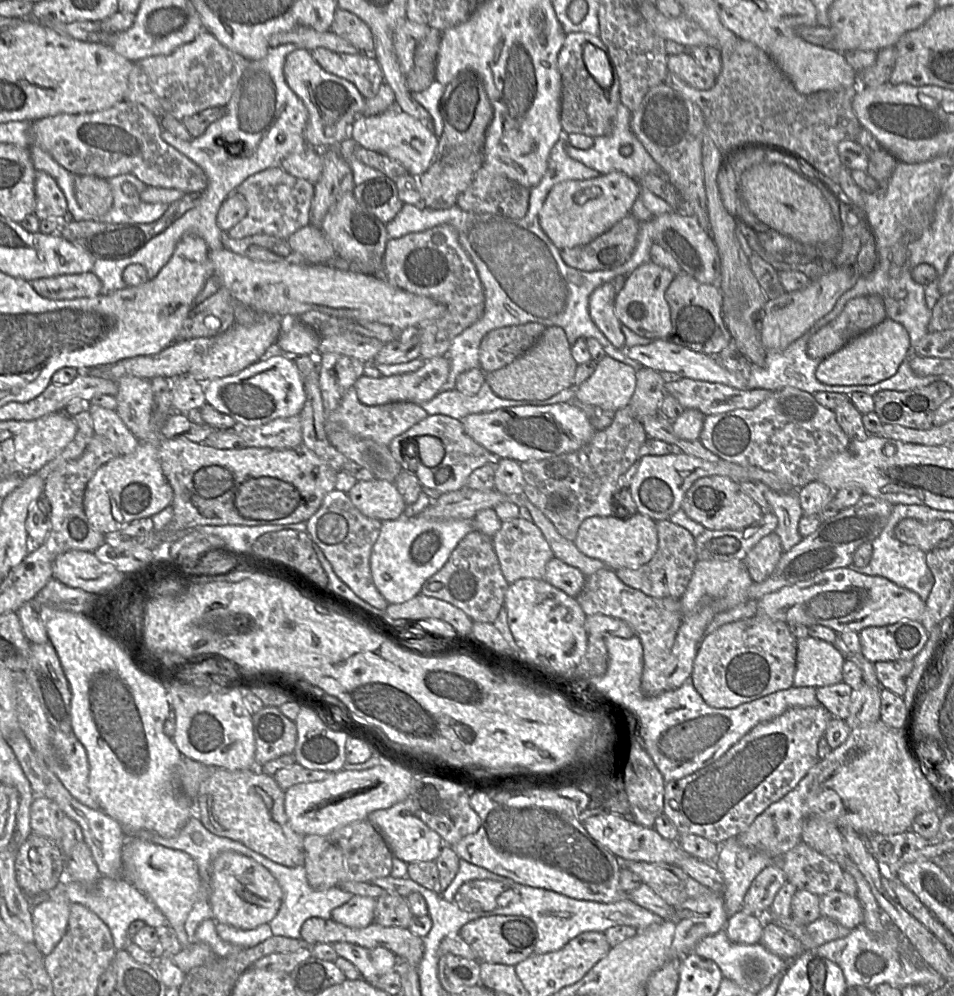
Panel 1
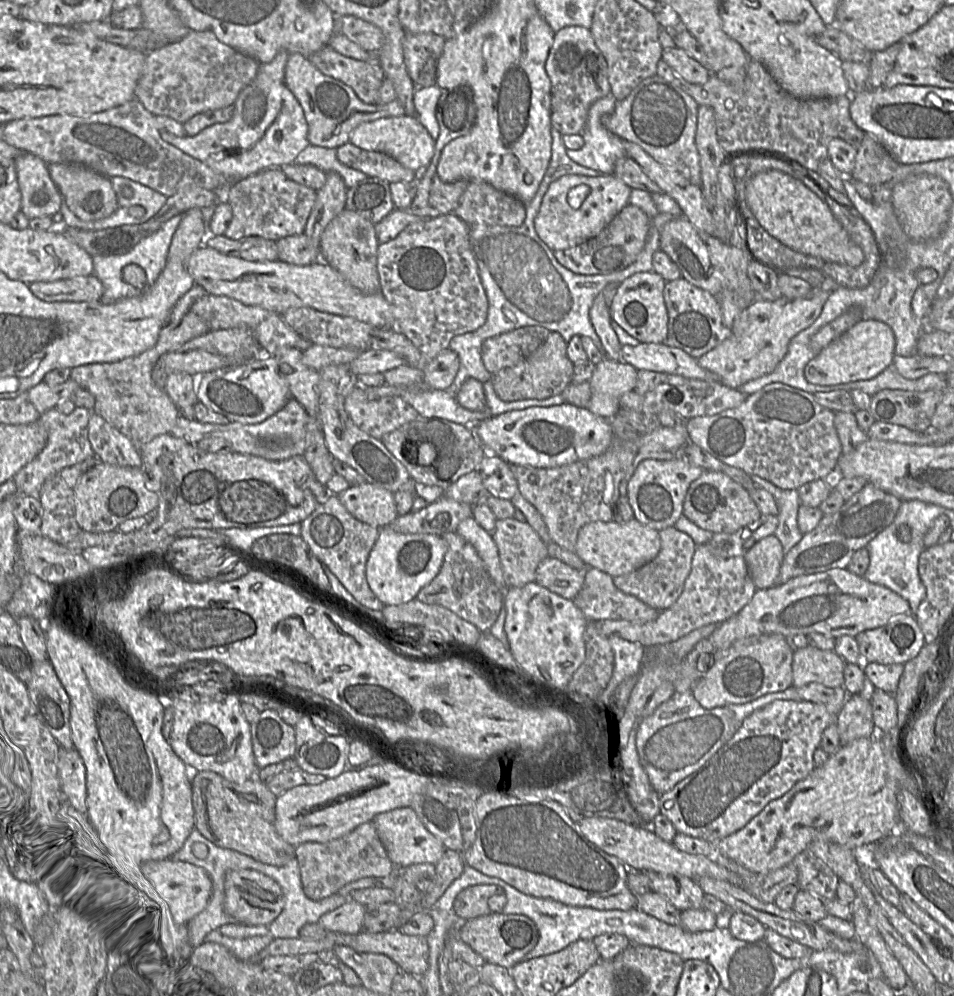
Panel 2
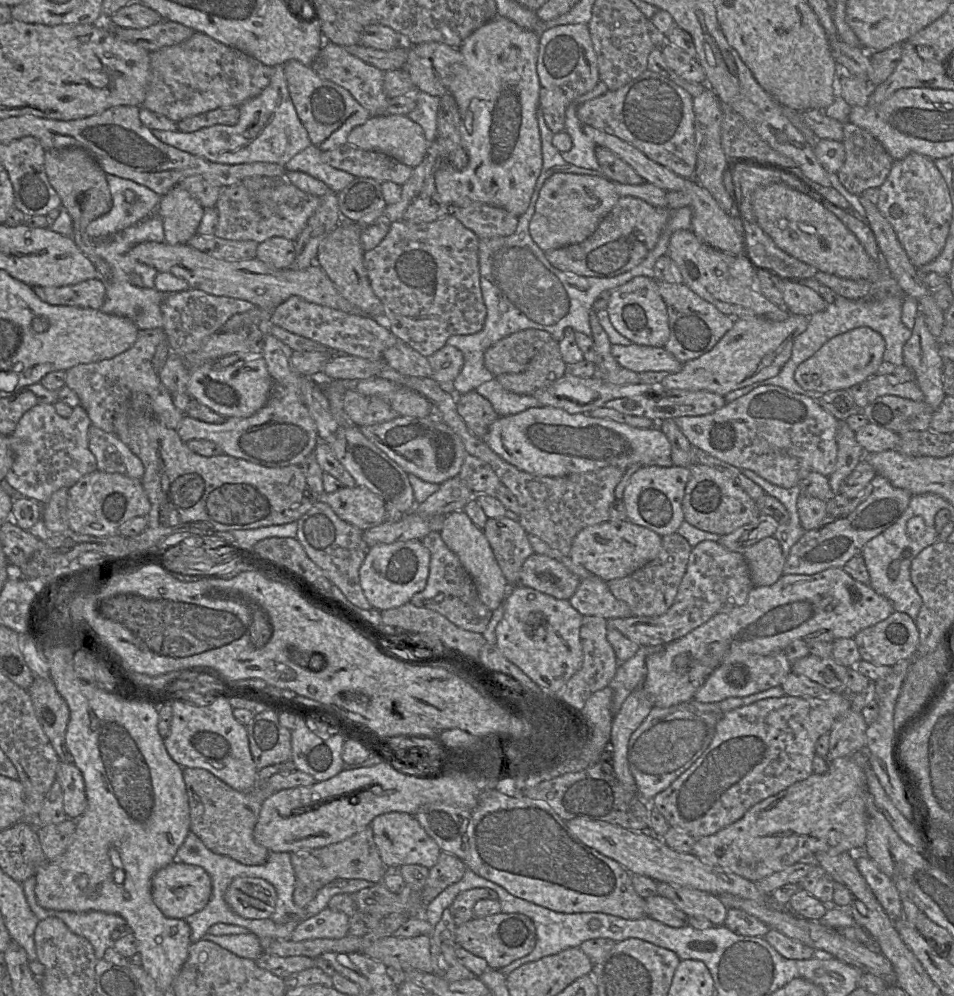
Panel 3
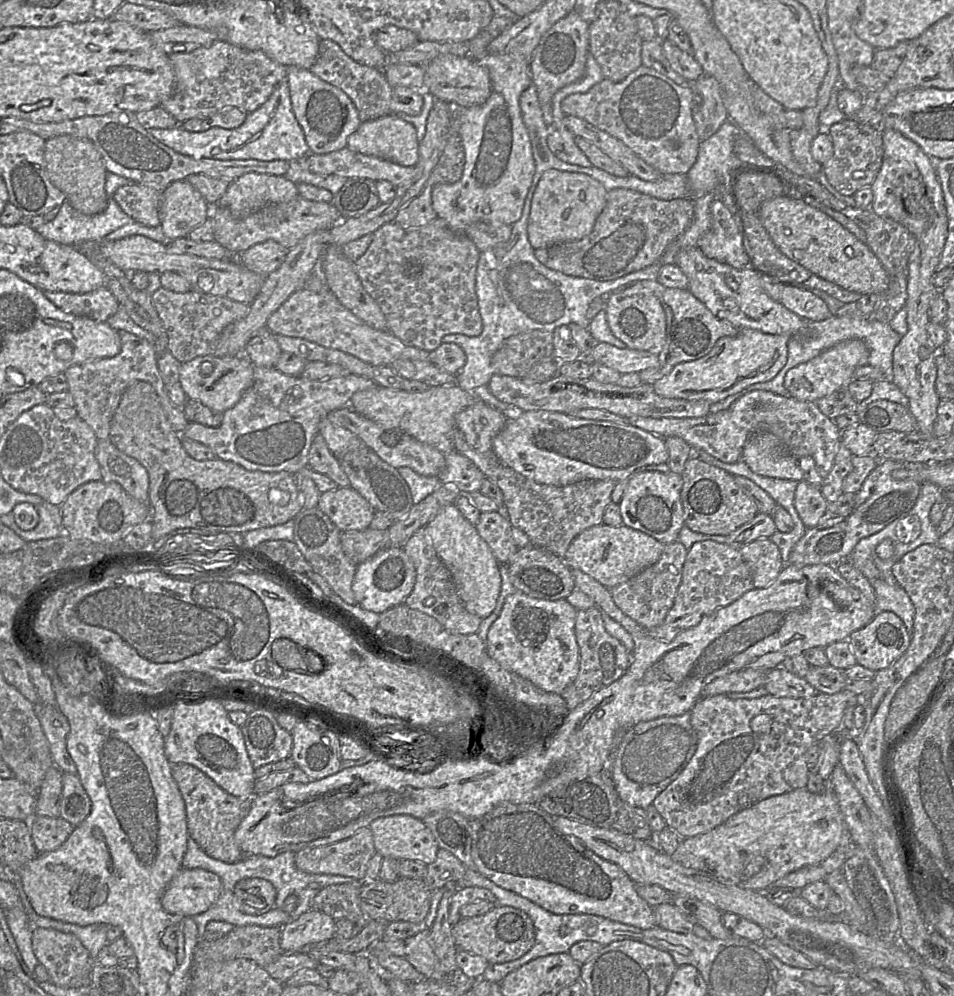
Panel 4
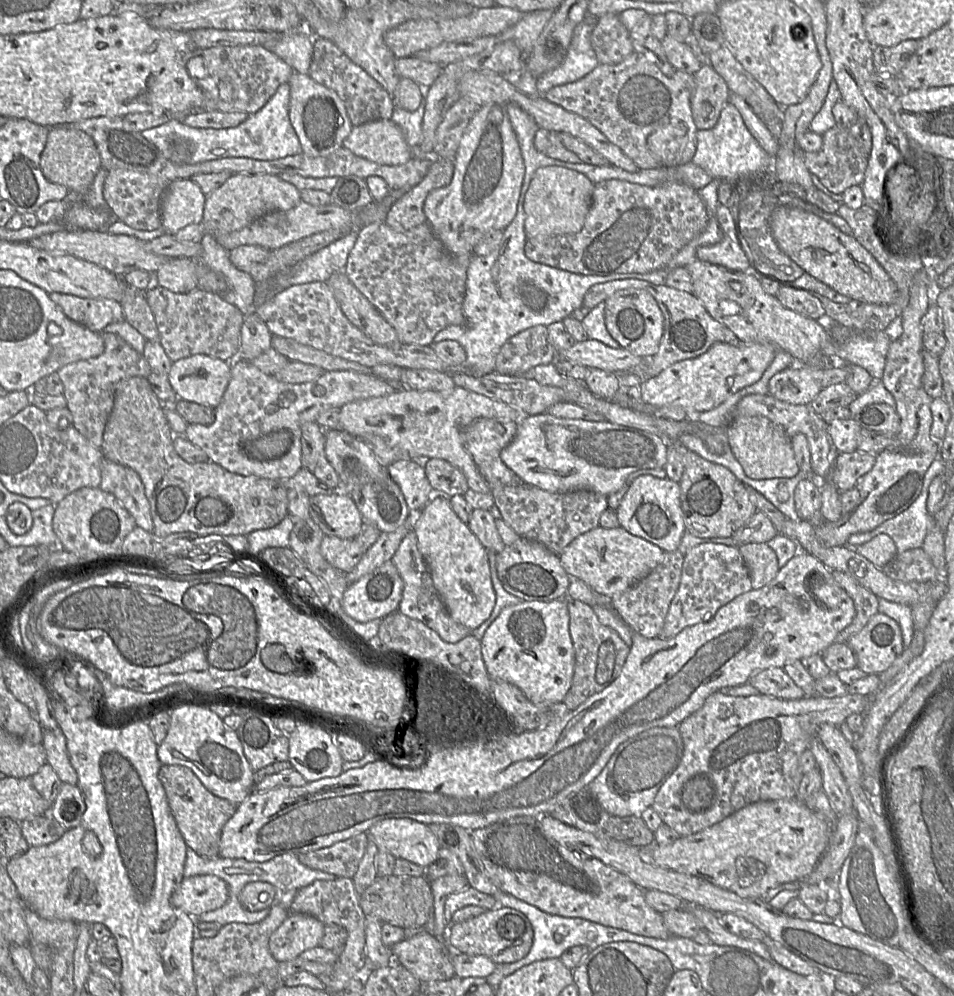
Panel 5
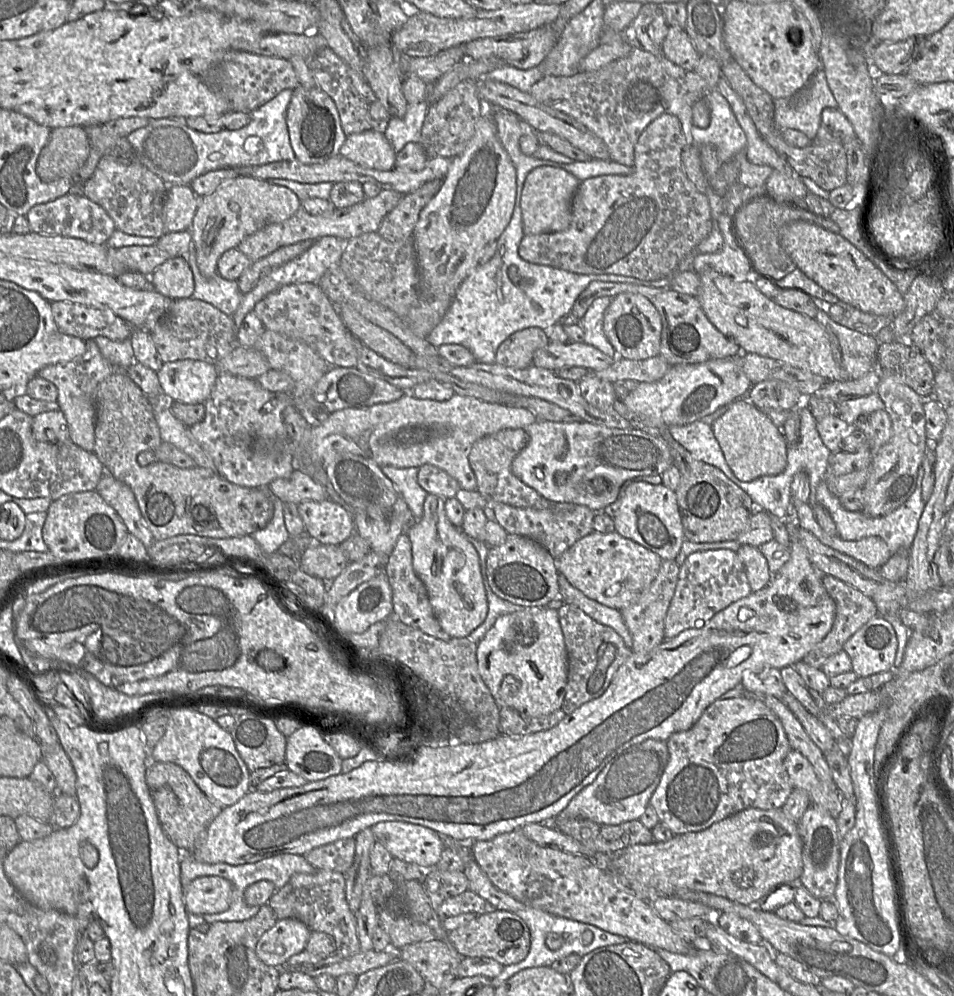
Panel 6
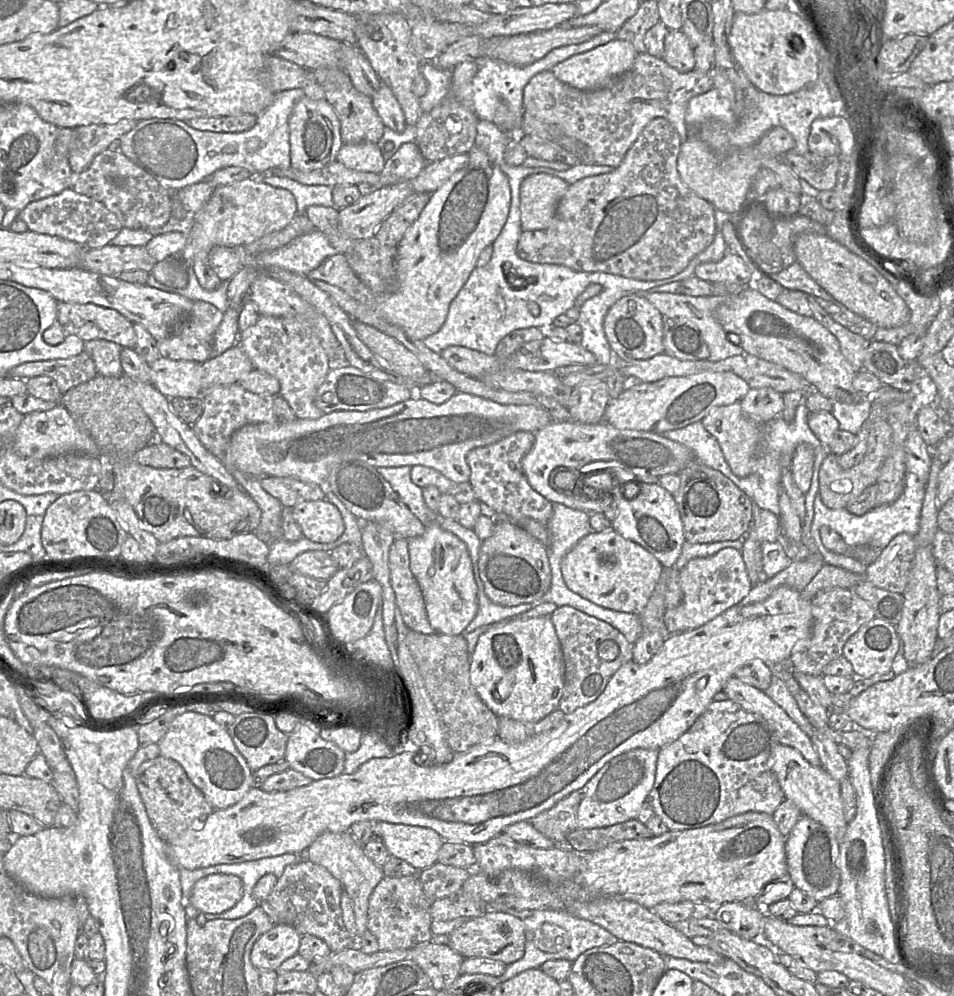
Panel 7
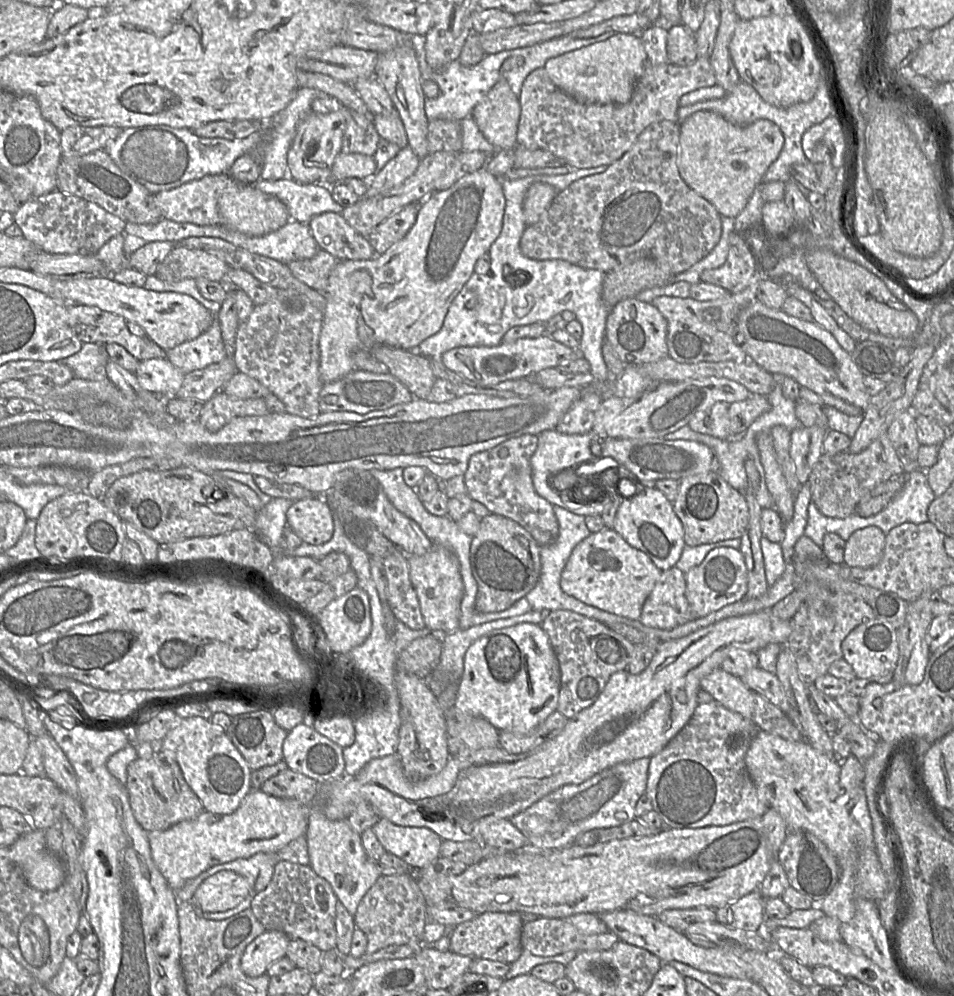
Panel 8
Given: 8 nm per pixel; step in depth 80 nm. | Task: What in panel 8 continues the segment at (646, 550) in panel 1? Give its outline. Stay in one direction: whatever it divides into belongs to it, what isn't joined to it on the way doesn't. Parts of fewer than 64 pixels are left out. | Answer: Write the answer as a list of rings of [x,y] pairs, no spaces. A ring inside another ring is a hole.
[[[613,529],[591,533],[573,549],[561,573],[564,593],[600,610],[639,620],[642,607],[662,571],[642,551],[630,546]]]

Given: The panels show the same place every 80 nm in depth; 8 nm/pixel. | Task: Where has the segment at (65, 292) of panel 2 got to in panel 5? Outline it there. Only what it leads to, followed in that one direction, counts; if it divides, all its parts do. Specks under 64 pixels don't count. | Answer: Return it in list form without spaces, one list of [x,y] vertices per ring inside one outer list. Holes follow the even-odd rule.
[[[51,293],[49,297],[69,319],[93,332],[102,333],[106,326],[125,320],[120,303],[112,299],[80,298],[60,293]]]

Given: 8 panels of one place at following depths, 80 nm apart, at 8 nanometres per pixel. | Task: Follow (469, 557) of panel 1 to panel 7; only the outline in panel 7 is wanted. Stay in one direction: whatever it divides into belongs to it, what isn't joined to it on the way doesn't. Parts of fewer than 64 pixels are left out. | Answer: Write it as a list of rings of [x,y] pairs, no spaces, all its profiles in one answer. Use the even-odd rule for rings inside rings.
[[[395,539],[389,550],[390,583],[403,622],[412,631],[436,633],[430,625],[421,588],[409,566],[408,539]]]

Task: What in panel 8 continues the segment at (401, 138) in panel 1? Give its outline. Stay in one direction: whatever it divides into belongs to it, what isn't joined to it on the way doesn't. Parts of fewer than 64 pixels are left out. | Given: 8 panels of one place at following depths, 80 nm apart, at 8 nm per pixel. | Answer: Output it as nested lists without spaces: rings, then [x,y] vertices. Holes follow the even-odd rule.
[[[340,152],[330,170],[330,178],[333,183],[345,182],[350,178],[369,180],[377,171],[374,156]]]

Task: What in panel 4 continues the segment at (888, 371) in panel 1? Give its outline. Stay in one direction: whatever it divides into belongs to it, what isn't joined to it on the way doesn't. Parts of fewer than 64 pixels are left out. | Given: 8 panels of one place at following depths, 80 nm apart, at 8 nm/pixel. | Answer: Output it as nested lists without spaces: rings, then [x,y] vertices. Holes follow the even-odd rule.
[[[845,340],[823,351],[817,357],[791,368],[785,375],[787,396],[801,401],[816,402],[822,397],[847,385],[853,380],[858,367],[868,365],[869,350],[862,340]]]

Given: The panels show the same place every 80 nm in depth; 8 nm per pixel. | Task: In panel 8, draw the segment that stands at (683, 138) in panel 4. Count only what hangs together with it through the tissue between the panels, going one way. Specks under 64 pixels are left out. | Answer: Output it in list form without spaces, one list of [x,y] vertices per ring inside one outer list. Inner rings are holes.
[[[698,57],[689,66],[677,66],[670,62],[655,65],[647,59],[629,102],[585,104],[559,89],[545,69],[538,68],[526,77],[518,97],[521,111],[517,145],[549,151],[571,169],[608,166],[620,159],[651,124],[662,120],[678,123],[677,111],[683,95],[715,84],[709,57]]]

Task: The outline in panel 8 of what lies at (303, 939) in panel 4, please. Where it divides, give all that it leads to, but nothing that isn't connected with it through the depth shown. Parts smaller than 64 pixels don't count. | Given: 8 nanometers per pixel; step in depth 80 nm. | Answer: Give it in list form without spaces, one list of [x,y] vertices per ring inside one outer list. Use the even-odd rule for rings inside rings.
[[[265,931],[244,950],[240,960],[243,973],[249,977],[266,974],[268,967],[285,957],[291,938],[280,931]]]

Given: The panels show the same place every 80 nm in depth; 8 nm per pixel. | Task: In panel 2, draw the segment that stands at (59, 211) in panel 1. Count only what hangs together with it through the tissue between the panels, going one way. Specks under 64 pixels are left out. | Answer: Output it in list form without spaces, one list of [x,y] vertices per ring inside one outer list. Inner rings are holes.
[[[26,152],[13,160],[21,192],[20,211],[28,219],[52,217],[59,212],[63,198],[49,175],[48,165]]]

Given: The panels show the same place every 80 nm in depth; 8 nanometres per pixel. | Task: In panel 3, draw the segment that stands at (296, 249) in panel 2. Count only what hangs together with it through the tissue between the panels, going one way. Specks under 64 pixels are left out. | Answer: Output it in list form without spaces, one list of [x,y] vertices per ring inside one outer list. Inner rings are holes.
[[[273,237],[259,243],[256,257],[274,269],[285,269],[293,266],[295,260],[295,241]]]

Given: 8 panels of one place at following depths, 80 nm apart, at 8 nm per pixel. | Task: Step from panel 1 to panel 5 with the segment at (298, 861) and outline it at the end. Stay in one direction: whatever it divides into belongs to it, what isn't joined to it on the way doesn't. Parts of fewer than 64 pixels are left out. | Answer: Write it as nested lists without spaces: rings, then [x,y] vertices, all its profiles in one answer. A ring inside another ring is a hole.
[[[162,765],[158,777],[165,790],[169,808],[187,847],[203,857],[218,857],[222,829],[234,815],[238,805],[212,794],[188,767]]]

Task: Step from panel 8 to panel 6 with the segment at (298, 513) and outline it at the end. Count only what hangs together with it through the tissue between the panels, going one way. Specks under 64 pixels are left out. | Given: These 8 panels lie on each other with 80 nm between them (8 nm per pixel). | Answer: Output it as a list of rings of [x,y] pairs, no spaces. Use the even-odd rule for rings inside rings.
[[[329,499],[302,501],[297,507],[305,531],[315,542],[340,545],[354,533],[351,515]]]

